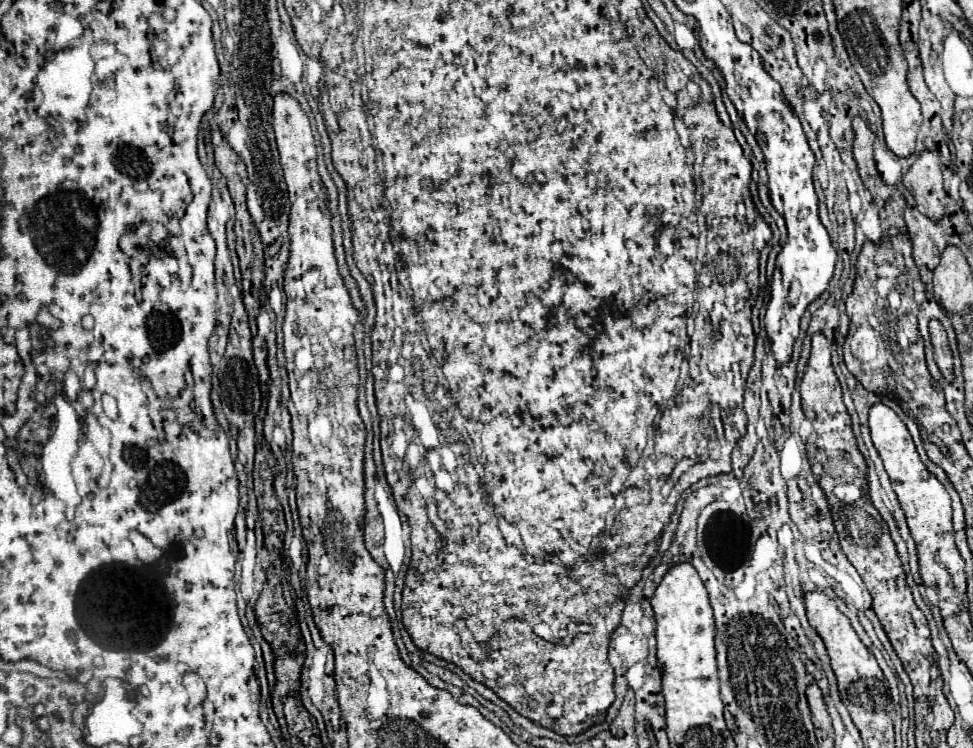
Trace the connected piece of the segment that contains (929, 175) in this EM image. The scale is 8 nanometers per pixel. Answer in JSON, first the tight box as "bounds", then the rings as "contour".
{"bounds":[902,152,946,220],"contour":[[[922,152],[902,178],[906,190],[914,196],[916,208],[932,220],[942,218],[946,192],[942,186],[938,152]]]}

